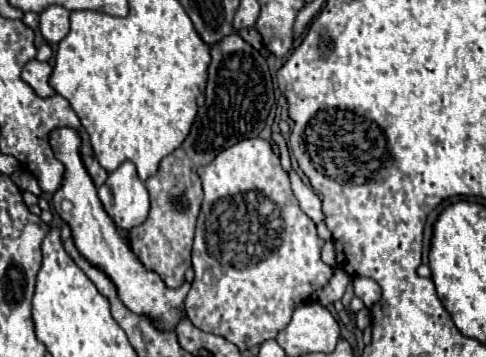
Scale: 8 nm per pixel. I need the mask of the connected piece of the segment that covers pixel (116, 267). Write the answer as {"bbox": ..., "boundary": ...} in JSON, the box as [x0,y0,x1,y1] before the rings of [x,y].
{"bbox":[49,127,191,331],"boundary":[[[57,127],[49,133],[49,145],[55,153],[55,157],[63,163],[65,173],[61,187],[53,195],[53,207],[59,213],[59,217],[71,227],[71,237],[75,241],[77,251],[99,271],[103,271],[113,285],[117,287],[117,295],[123,301],[123,305],[133,311],[135,315],[147,317],[159,331],[175,331],[175,327],[185,319],[183,301],[191,288],[191,283],[185,282],[181,287],[173,289],[167,287],[165,281],[155,273],[149,271],[141,259],[131,251],[127,241],[121,237],[117,225],[113,219],[109,219],[107,211],[101,207],[101,201],[97,197],[97,187],[93,185],[93,179],[89,177],[83,161],[81,161],[81,137],[77,129],[71,127]]]}

